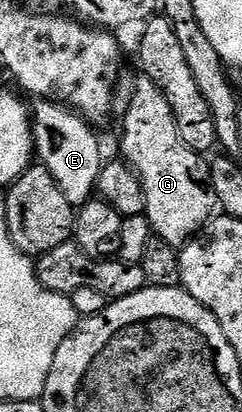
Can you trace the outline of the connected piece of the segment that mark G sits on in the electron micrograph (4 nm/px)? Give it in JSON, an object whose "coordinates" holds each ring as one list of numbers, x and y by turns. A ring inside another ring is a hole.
{"coordinates":[[139,78,135,84,135,97,123,116,121,156,141,178,147,207,145,215,158,239,176,246,188,244,216,215,210,163,181,142,173,110,169,110,165,94,161,94,152,80]]}

